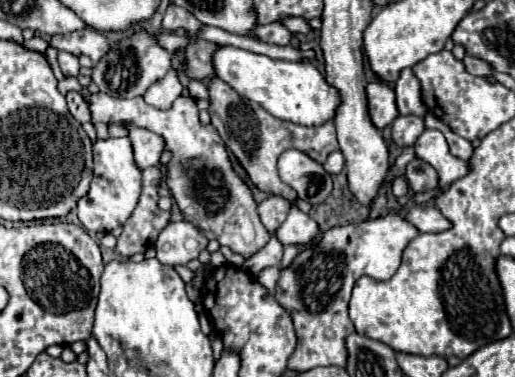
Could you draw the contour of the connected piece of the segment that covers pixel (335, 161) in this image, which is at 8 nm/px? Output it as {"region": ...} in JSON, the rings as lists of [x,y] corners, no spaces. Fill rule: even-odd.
{"region":[[[340,151],[330,153],[330,157],[328,157],[326,163],[324,163],[324,169],[326,169],[328,173],[340,173],[342,167],[344,167],[344,157],[342,157],[342,153],[340,153]]]}

